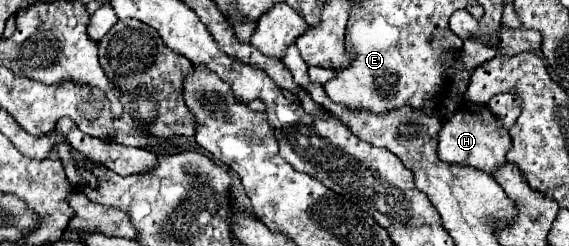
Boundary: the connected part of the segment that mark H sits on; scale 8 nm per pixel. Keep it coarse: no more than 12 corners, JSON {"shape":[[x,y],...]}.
{"shape":[[462,102],[438,158],[494,174],[512,140],[484,104]]}

